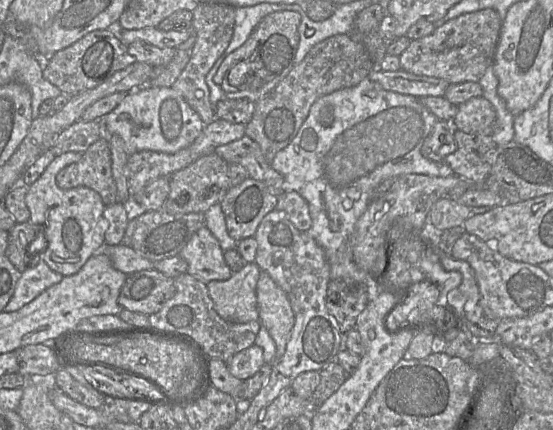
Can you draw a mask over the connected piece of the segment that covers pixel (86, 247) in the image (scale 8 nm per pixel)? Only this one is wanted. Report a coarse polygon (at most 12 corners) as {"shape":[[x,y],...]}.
{"shape":[[56,156],[29,186],[33,242],[63,276],[105,243],[105,204],[94,190],[61,189],[60,170]]}

